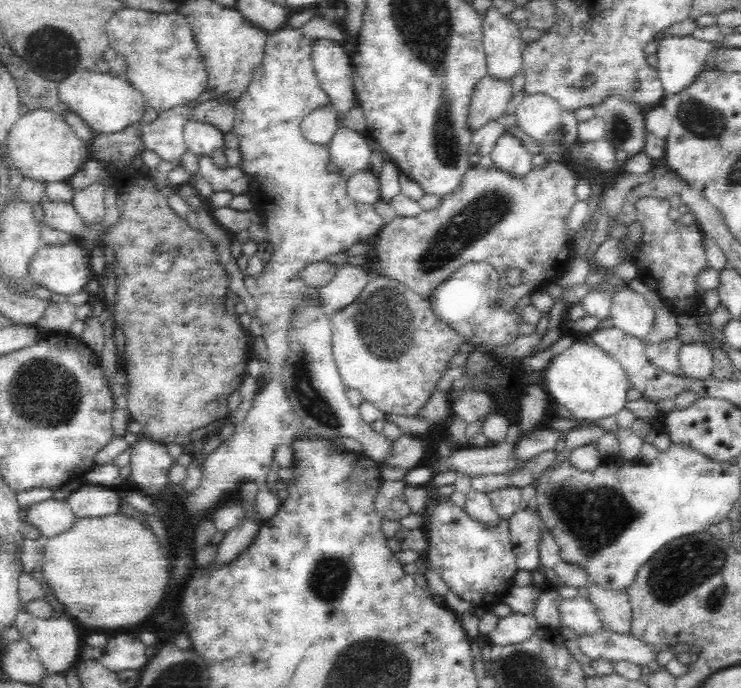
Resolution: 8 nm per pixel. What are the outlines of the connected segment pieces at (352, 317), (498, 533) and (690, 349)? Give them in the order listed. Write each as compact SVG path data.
M374 276L364 290L346 308L331 312L332 341L338 375L345 388L354 388L366 402L371 402L385 414L413 416L435 392L437 383L451 366L451 359L459 352L465 339L434 314L428 298L422 298L409 286L388 278Z
M440 493L426 501L423 516L427 564L442 577L449 590L476 608L502 603L518 570L510 540L510 521L502 518L491 525L482 524Z
M686 344L680 348L678 361L687 378L710 378L713 370L713 353L706 344Z

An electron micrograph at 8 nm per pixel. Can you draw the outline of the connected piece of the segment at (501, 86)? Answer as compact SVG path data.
M490 75L482 78L474 90L470 99L468 117L468 126L472 131L501 118L506 113L508 102L513 97L511 80L506 82Z

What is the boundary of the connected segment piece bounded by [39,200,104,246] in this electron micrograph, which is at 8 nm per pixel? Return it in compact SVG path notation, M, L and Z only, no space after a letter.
M44 200L42 208L45 215L39 226L58 229L73 236L82 236L89 244L98 245L97 235L104 224L103 221L91 225L84 223L71 202Z

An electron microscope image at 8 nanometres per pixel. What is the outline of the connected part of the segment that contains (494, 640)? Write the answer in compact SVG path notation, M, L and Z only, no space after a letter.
M510 612L504 617L500 617L494 630L489 632L489 643L495 649L518 644L528 640L540 627L542 627L542 622L538 615Z

